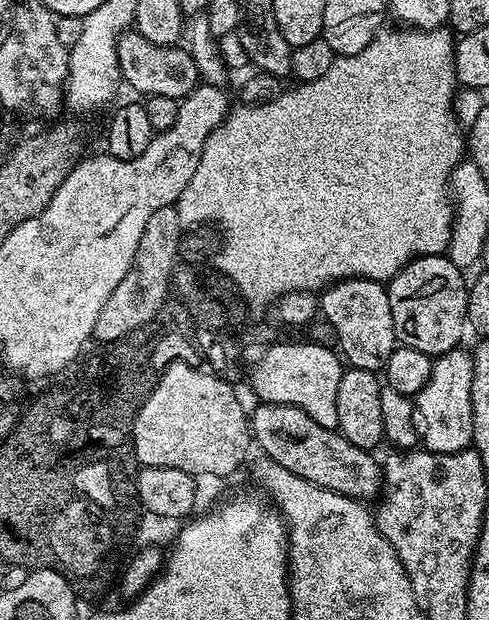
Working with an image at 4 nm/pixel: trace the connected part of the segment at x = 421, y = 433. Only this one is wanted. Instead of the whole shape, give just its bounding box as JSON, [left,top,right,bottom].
[413,347,473,453]

